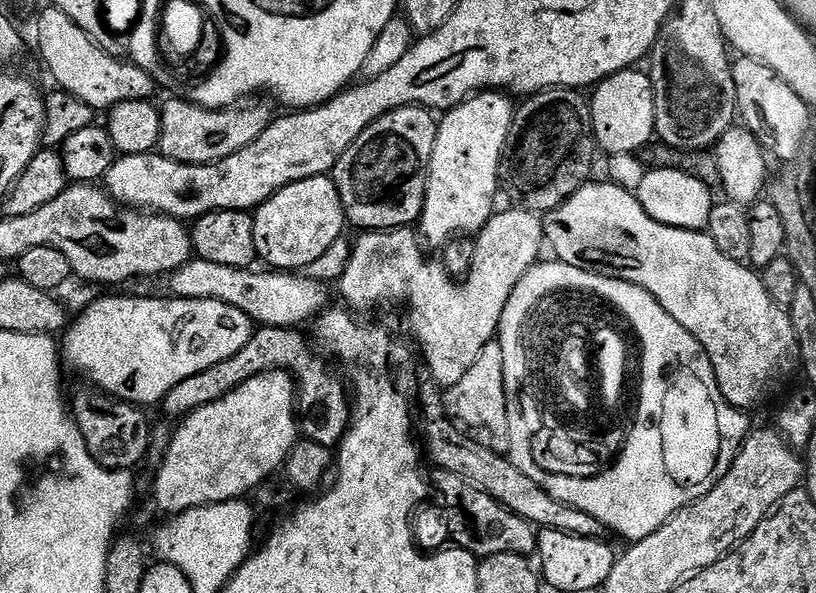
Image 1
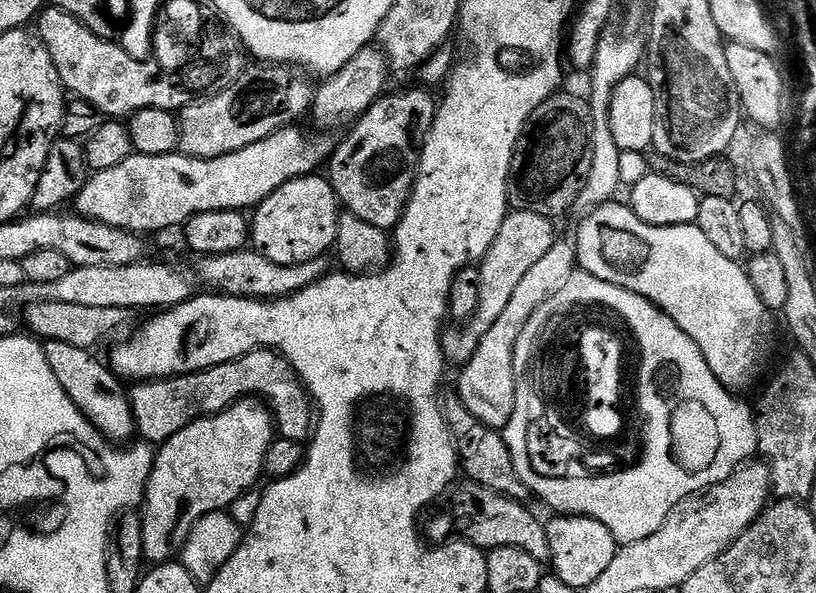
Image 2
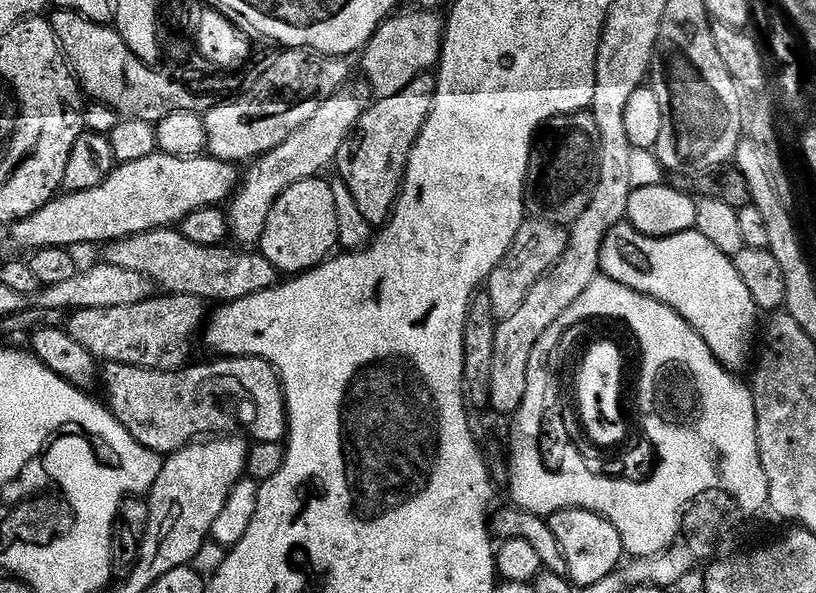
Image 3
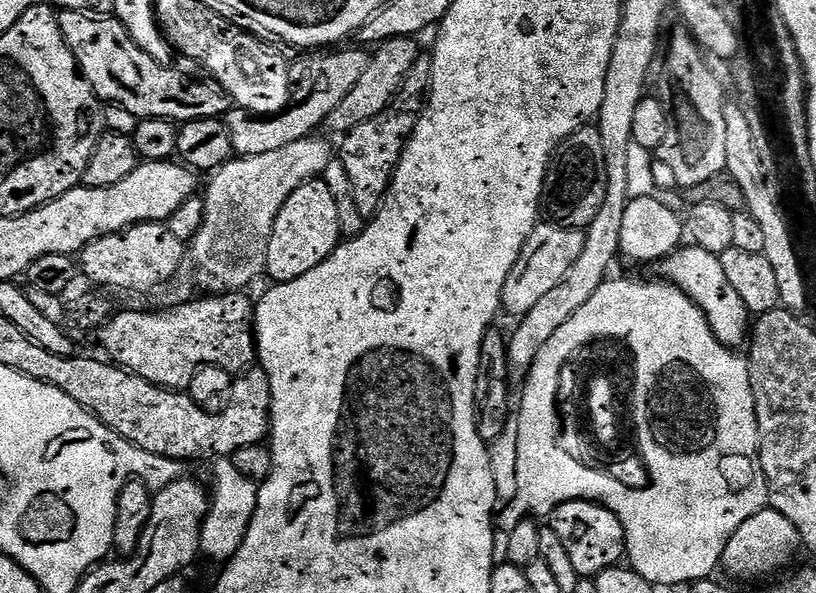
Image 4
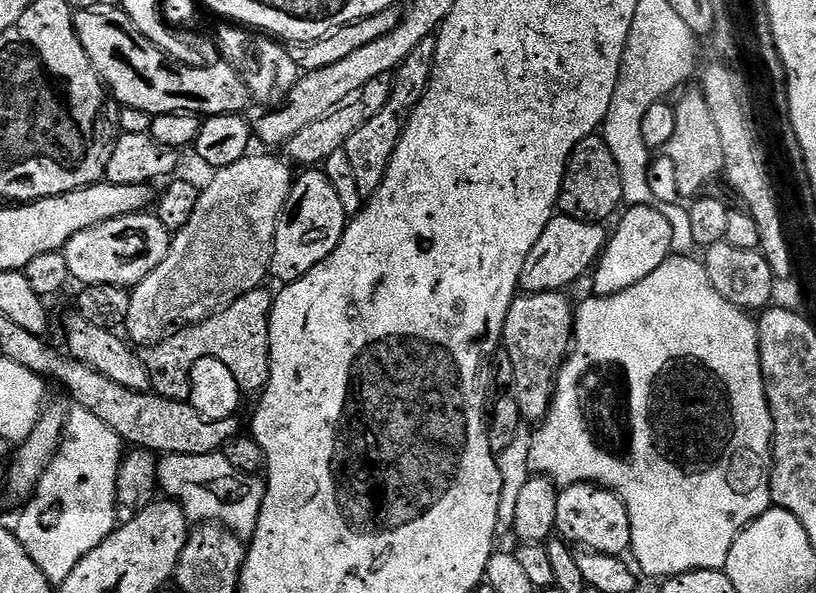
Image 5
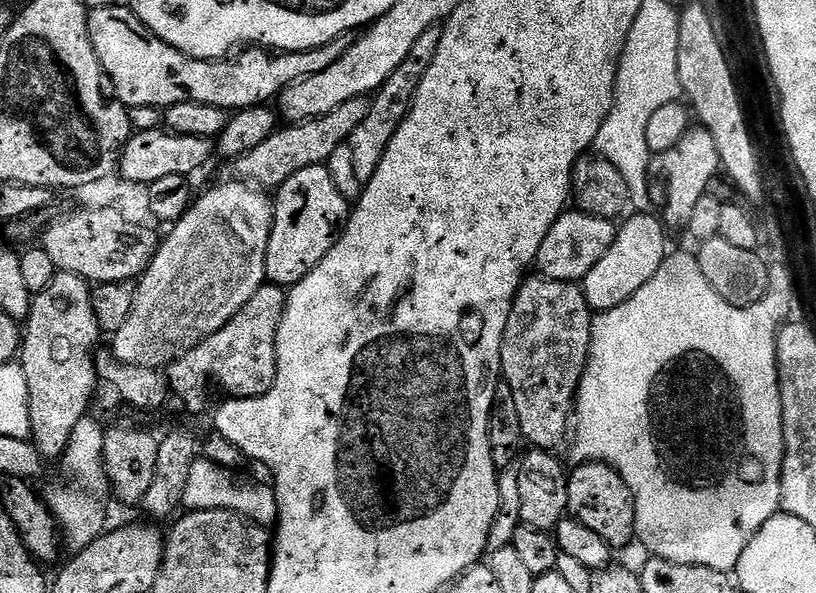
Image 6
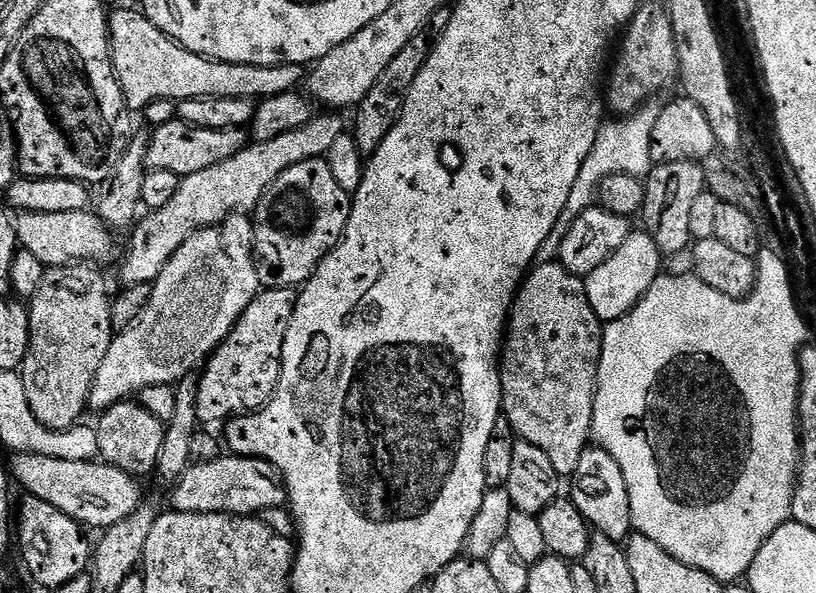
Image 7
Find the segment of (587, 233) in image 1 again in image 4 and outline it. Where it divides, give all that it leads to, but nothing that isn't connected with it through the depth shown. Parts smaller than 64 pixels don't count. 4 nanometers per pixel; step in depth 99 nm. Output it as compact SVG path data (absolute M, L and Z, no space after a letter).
M681 246L671 256L663 258L662 266L665 274L663 277L683 289L703 309L704 316L707 317L708 324L716 336L728 348L739 349L741 347L739 344L743 340L745 343L750 332L750 313L742 298L738 298L738 290L730 286L730 278L726 278L722 271L720 257L695 246Z

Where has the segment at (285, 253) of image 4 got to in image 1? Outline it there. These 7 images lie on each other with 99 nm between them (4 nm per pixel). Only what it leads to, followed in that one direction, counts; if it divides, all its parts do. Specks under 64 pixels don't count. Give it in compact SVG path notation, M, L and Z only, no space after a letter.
M331 175L306 178L280 188L267 202L255 209L252 221L254 222L254 246L257 257L261 261L265 260L268 263L265 265L272 270L302 270L310 266L310 262L322 258L322 253L346 232L342 198L338 194Z

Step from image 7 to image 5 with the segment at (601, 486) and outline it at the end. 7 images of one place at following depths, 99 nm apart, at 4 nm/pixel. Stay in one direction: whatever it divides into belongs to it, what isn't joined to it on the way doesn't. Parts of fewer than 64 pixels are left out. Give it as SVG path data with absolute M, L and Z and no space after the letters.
M595 482L569 484L559 489L556 532L559 539L577 549L601 552L607 556L623 557L632 547L630 514L622 498Z

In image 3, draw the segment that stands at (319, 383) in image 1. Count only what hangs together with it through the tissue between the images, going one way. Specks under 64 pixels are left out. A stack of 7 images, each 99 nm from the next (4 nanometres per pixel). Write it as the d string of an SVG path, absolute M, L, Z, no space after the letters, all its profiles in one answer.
M230 356L216 358L213 364L194 364L175 372L104 364L98 376L99 383L104 383L103 403L116 421L126 426L134 442L161 454L177 452L201 438L231 433L232 416L244 424L253 441L279 444L287 437L284 388L270 362L257 356Z

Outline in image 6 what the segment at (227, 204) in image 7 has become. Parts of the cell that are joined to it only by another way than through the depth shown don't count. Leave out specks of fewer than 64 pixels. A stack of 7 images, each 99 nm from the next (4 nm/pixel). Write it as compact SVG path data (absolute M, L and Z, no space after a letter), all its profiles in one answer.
M359 96L350 102L342 102L342 106L338 106L338 110L330 110L330 114L325 116L319 116L301 124L277 127L276 132L270 134L270 138L266 138L266 142L262 142L262 146L254 146L254 150L250 150L235 160L235 179L240 182L251 182L264 190L275 190L282 187L294 174L298 174L298 170L306 170L310 166L319 164L327 165L330 154L334 154L334 150L338 150L338 146L347 144L350 134L354 134L354 130L358 130L362 118L366 118L368 105L369 101L365 97Z

